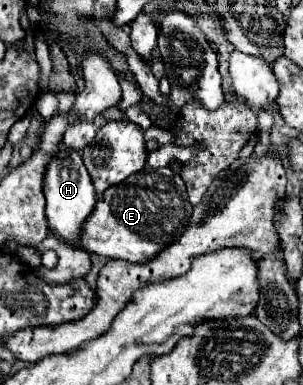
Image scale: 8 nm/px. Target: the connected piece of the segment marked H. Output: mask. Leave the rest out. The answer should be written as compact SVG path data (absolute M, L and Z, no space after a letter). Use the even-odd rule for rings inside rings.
M57 150L57 154L49 160L49 168L45 168L45 216L49 222L51 232L65 244L75 244L77 234L85 222L85 218L93 212L93 206L97 202L97 194L91 182L91 176L87 168L83 166L81 154L75 150Z

